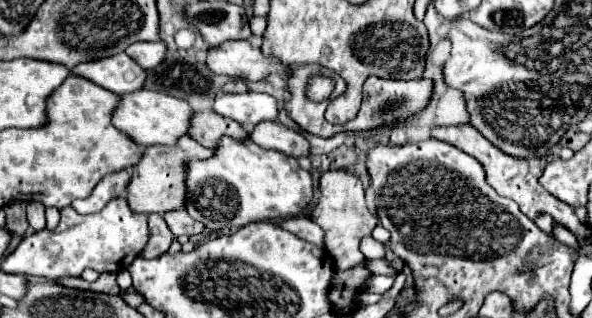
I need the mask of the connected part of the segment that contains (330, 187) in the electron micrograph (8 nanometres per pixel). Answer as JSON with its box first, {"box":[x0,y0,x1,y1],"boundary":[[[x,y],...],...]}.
{"box":[311,169,377,271],"boundary":[[[343,169],[323,173],[319,189],[321,199],[311,213],[311,219],[325,231],[325,251],[333,259],[335,271],[347,271],[365,259],[359,249],[359,243],[365,235],[371,235],[371,231],[377,225],[377,217],[367,209],[361,181]]]}

